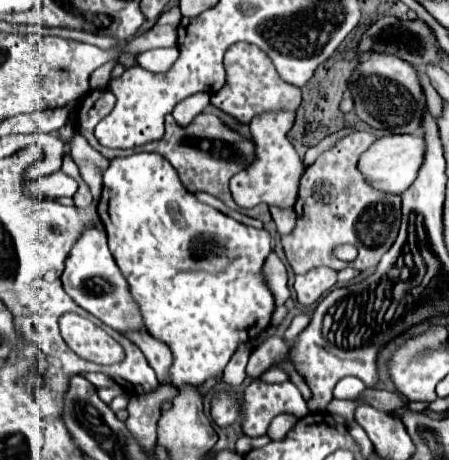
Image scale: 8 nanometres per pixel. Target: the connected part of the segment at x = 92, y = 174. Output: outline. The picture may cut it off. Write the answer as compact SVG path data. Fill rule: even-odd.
M74 134L72 142L70 142L70 154L80 168L80 174L84 178L84 182L90 186L94 202L98 202L100 200L100 190L102 190L100 174L102 174L102 168L108 166L108 160L98 150L94 150L82 134Z

